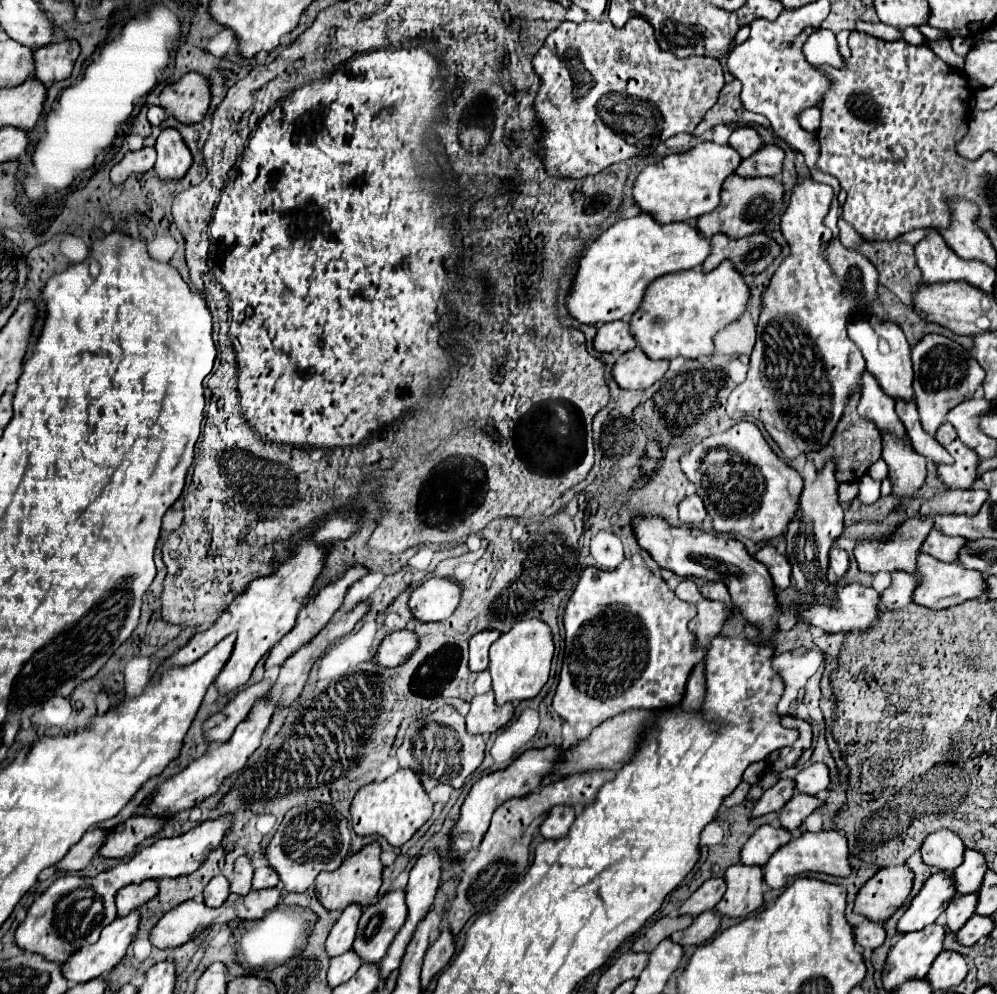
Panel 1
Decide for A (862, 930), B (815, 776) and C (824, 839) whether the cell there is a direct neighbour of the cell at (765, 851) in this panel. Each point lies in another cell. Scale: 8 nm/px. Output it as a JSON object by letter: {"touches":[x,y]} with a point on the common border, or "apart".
{"A":"apart","B":"apart","C":{"touches":[775,852]}}

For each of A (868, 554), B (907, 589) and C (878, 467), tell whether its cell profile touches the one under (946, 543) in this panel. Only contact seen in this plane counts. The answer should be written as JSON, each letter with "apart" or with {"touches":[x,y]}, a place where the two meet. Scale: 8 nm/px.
{"A":{"touches":[923,540]},"B":"apart","C":"apart"}

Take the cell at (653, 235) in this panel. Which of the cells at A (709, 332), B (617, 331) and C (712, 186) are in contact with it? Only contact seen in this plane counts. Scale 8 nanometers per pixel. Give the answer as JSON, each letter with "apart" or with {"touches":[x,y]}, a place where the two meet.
{"A":{"touches":[656,279]},"B":{"touches":[613,320]},"C":{"touches":[667,222]}}

